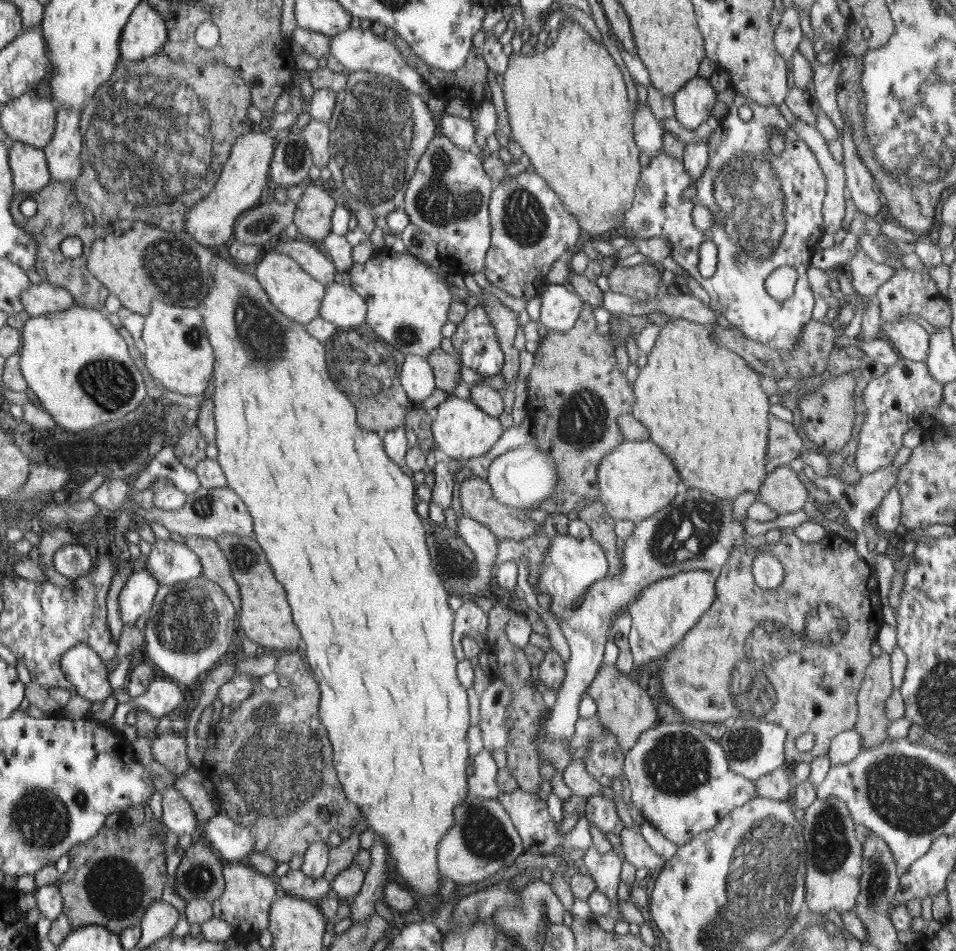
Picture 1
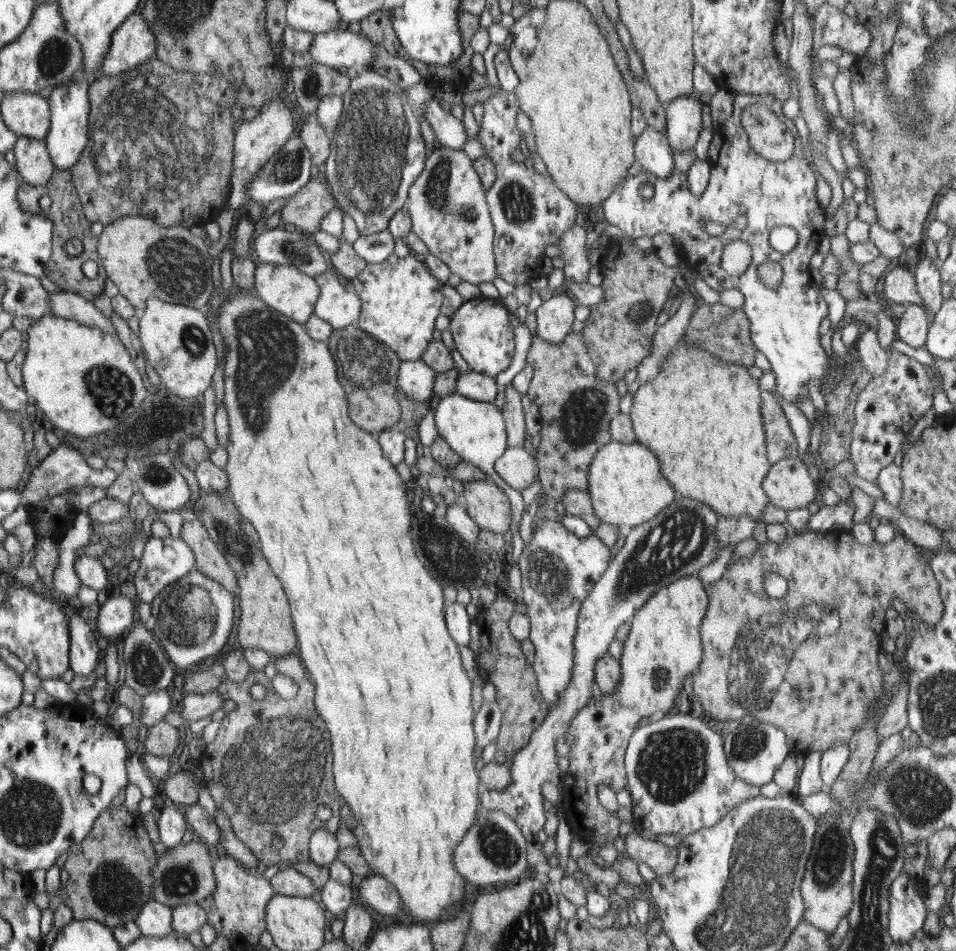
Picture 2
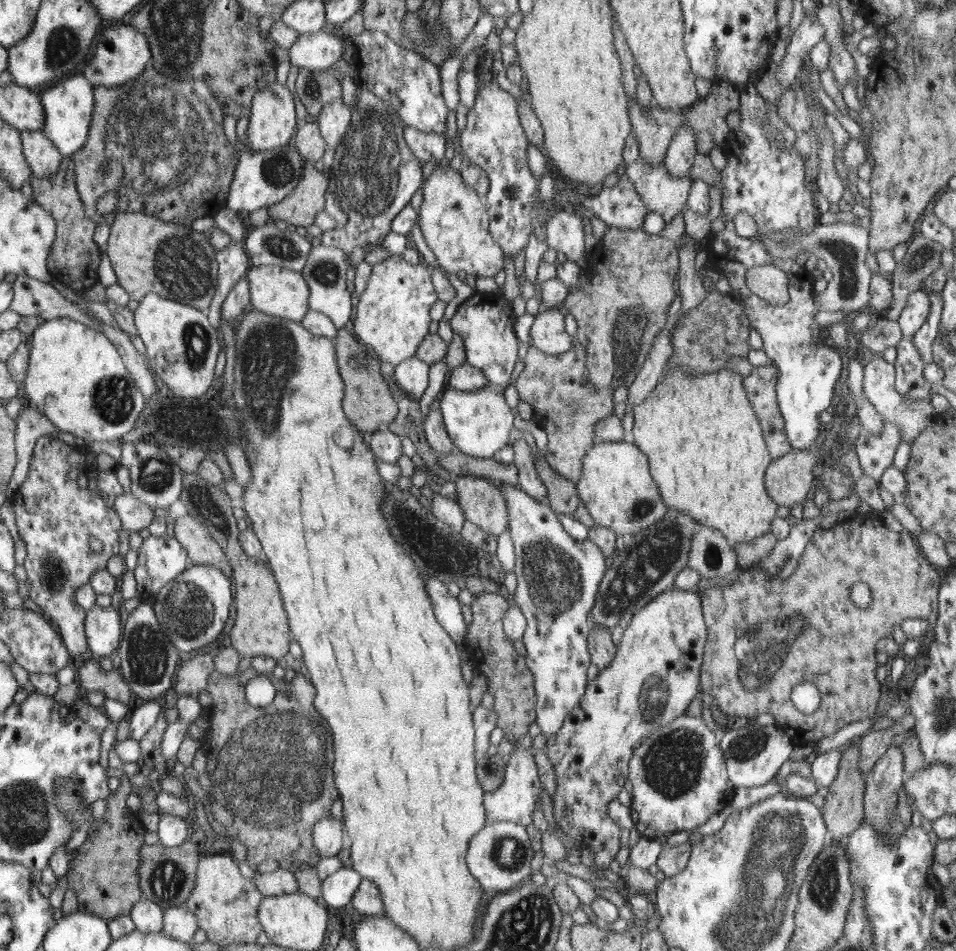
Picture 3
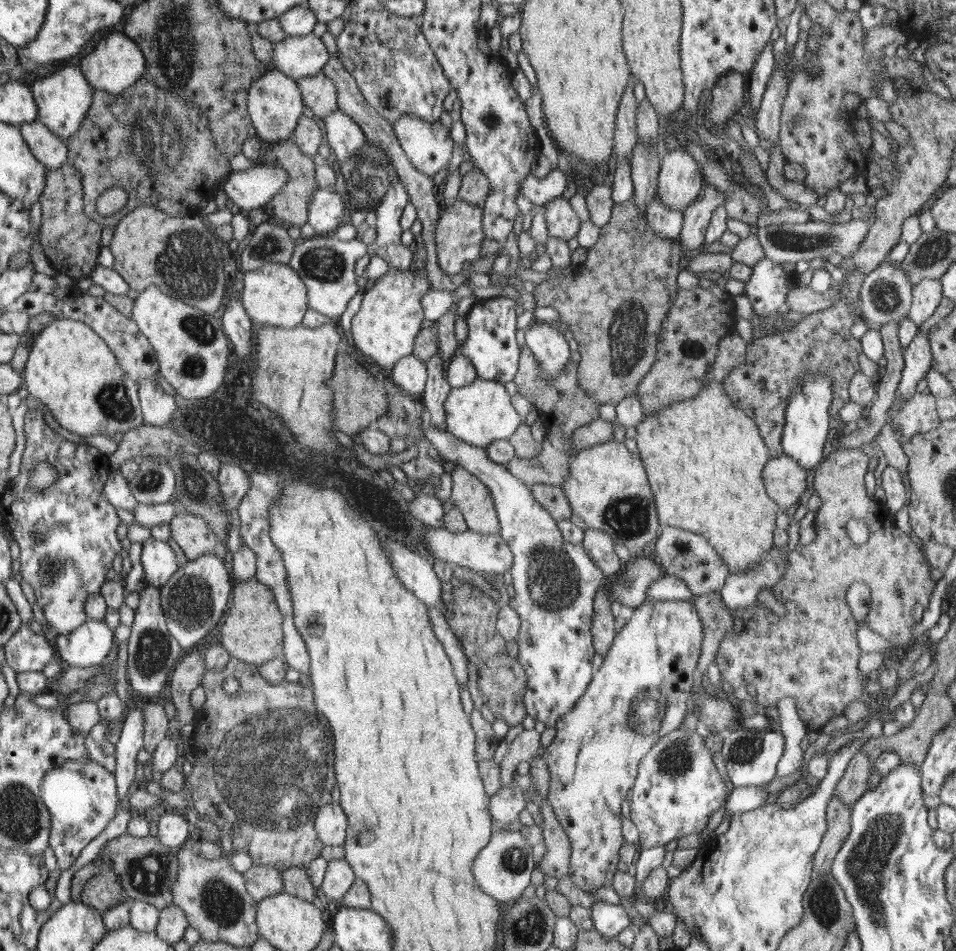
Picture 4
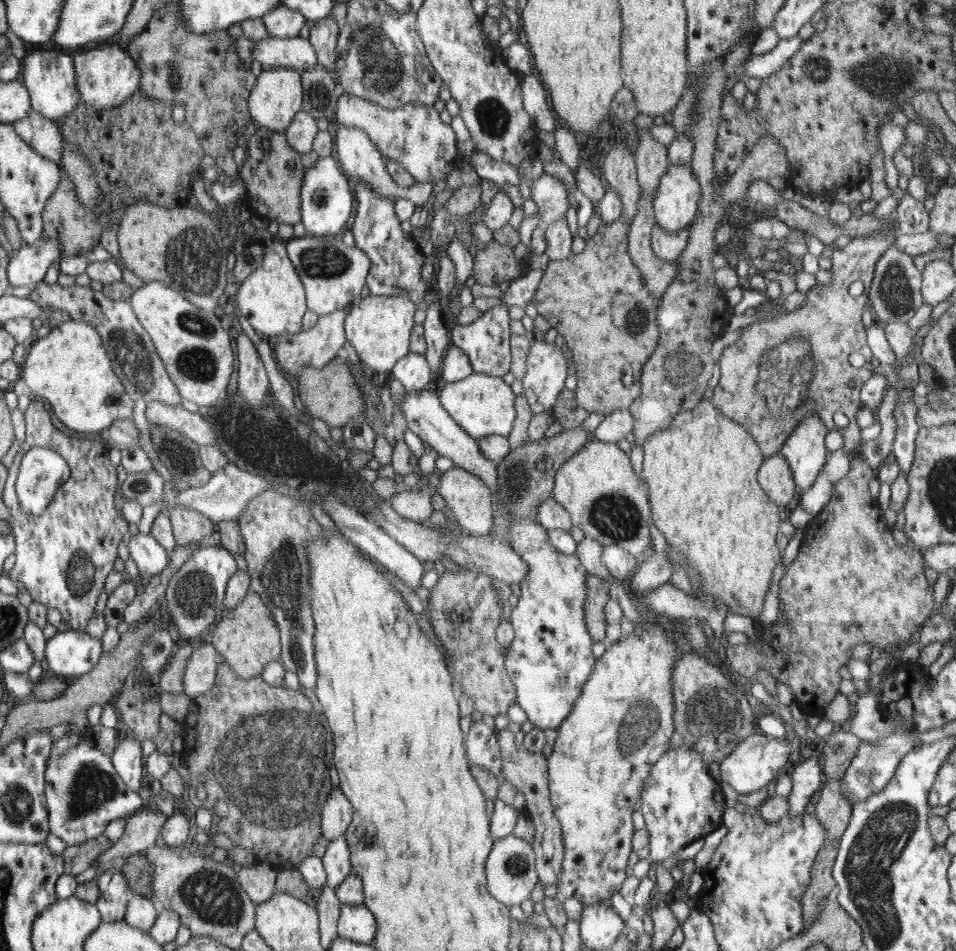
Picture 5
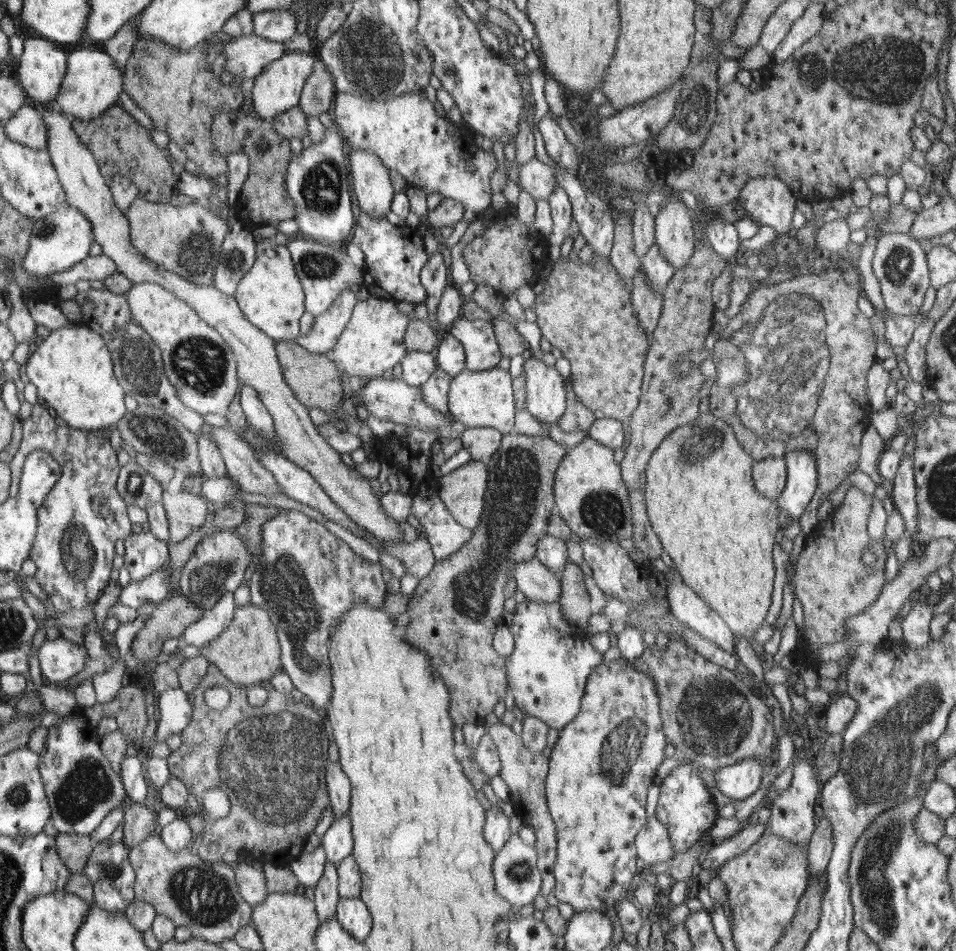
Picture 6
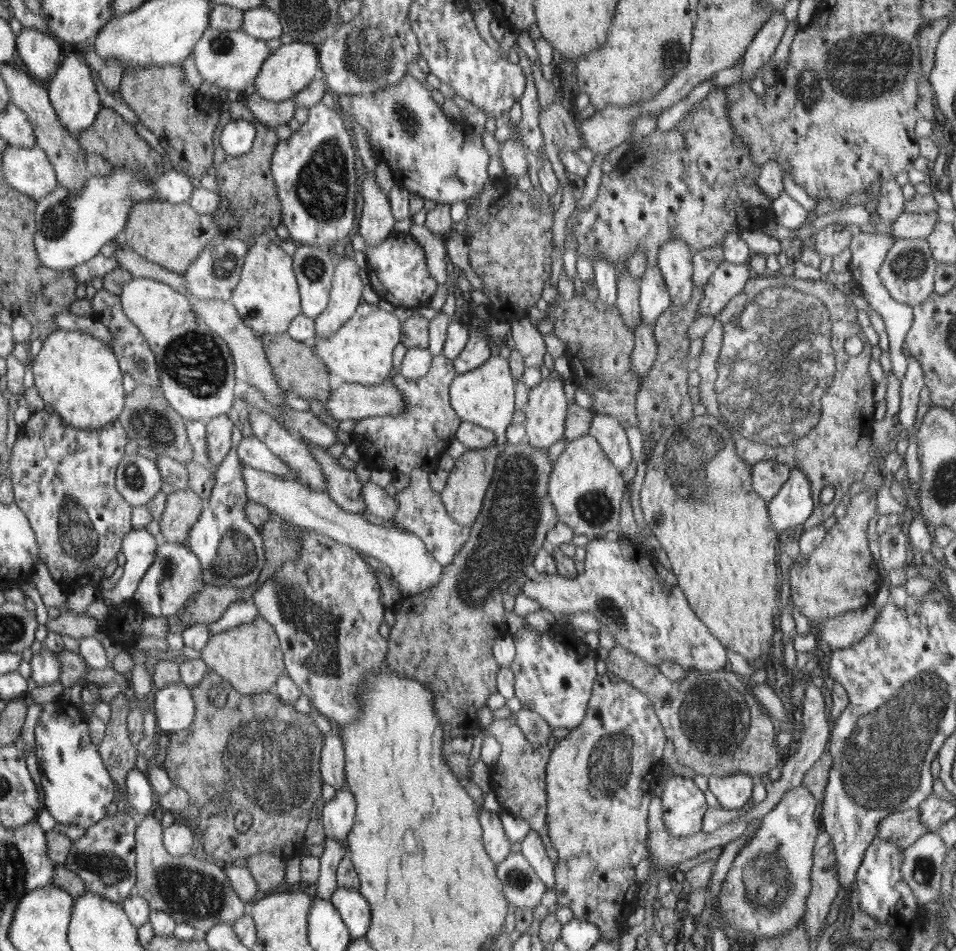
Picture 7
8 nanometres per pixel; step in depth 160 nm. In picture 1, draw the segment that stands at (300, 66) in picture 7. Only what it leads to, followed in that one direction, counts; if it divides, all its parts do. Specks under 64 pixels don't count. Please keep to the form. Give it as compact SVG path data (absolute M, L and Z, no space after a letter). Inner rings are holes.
M267 125L259 127L247 135L239 137L231 150L230 159L223 166L222 175L219 177L215 188L207 194L206 198L197 202L192 211L188 211L188 217L184 217L184 232L190 234L192 240L202 246L218 246L225 244L234 232L236 218L248 210L254 208L252 204L258 202L262 188L268 186L268 170L271 170L270 160L274 150L274 138L270 132L262 132L262 128L270 128Z

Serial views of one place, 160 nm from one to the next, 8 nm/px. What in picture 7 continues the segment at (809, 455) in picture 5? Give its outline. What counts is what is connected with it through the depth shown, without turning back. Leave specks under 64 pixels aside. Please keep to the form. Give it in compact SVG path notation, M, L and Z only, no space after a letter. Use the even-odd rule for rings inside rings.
M797 466L790 468L789 479L767 504L770 520L779 537L803 525L813 511L813 493L808 477Z

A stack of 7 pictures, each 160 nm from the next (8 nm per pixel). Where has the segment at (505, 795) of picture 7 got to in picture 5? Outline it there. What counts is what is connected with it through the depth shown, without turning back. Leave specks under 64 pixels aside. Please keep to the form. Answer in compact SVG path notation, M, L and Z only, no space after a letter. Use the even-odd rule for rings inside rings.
M508 729L499 732L498 746L501 752L501 762L504 779L524 794L524 813L528 820L533 822L536 834L534 844L536 851L536 866L539 867L540 882L551 885L559 880L562 873L564 856L563 828L560 827L559 819L554 814L554 807L551 803L548 772L546 772L546 758L542 752L528 752L526 747L518 746L515 742L515 734Z

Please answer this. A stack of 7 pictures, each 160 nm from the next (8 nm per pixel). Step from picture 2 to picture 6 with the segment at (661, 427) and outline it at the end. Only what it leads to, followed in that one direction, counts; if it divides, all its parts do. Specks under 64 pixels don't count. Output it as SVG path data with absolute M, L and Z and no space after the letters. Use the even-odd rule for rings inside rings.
M710 411L700 413L698 418L690 420L687 425L681 426L674 432L670 433L667 438L659 445L659 448L651 454L651 460L647 465L645 475L647 476L646 484L646 504L647 517L651 523L651 527L658 535L662 543L663 550L668 552L672 559L675 568L682 576L683 583L689 586L704 602L714 611L720 615L724 620L726 626L737 636L737 638L744 636L748 641L753 642L753 636L756 630L761 629L765 622L768 608L772 602L772 589L774 584L774 558L772 557L772 550L776 544L776 534L778 534L778 514L779 508L775 502L766 499L760 495L756 490L752 469L756 462L752 455L748 454L743 449L742 443L739 442L739 437L736 431L723 419L716 418Z

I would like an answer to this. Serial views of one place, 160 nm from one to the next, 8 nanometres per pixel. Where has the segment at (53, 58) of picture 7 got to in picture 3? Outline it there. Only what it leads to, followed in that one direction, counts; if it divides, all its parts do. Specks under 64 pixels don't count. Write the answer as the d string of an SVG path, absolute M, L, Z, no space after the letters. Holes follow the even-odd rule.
M81 72L73 74L72 78L64 79L64 82L56 86L45 88L42 92L42 103L46 111L46 120L44 121L42 131L66 157L72 155L83 148L88 140L88 128L91 128L90 118L93 117L92 104L95 104L95 98L92 98L92 85Z

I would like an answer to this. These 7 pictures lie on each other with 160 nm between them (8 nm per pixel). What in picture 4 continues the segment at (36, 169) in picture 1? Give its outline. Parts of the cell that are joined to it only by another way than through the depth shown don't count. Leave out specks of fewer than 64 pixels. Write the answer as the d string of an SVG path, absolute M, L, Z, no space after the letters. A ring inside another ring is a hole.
M38 118L18 127L32 154L42 165L47 169L57 169L63 165L66 154L69 153L69 150L66 150L66 140L62 142L60 137Z

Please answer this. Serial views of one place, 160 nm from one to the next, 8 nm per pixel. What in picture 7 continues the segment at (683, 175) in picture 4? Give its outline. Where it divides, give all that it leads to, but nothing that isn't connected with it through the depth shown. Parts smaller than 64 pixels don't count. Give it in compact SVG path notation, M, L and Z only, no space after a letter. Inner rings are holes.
M672 239L660 247L656 257L674 306L684 306L692 298L693 256L686 241Z

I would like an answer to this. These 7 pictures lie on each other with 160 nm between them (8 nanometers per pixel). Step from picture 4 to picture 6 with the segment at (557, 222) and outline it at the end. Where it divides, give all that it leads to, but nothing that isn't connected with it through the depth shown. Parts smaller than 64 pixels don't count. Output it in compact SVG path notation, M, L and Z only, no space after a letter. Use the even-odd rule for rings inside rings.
M536 156L530 162L520 165L518 180L520 180L520 186L529 192L536 201L547 201L557 184L553 168L540 162Z

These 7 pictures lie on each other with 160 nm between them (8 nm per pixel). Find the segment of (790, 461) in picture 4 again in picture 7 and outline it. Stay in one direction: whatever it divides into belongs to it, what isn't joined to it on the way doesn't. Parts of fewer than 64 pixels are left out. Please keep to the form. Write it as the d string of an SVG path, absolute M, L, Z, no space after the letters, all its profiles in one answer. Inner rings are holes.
M761 460L752 465L753 489L768 504L789 479L790 473L791 468L788 464Z

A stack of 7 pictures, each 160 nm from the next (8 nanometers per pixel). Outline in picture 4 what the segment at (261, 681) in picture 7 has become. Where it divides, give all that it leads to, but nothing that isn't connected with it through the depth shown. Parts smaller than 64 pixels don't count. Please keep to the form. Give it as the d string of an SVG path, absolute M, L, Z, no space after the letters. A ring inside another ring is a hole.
M255 577L237 581L236 590L235 604L221 630L222 646L231 657L258 667L273 658L285 658L284 615L272 591Z

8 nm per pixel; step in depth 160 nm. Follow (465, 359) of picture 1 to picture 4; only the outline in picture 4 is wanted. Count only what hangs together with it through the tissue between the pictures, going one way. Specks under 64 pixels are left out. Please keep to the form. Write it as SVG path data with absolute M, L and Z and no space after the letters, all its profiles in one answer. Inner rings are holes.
M510 298L477 300L466 315L469 331L459 353L472 362L478 377L506 384L519 373L520 348L516 344L516 312L514 312L516 306L517 303Z

